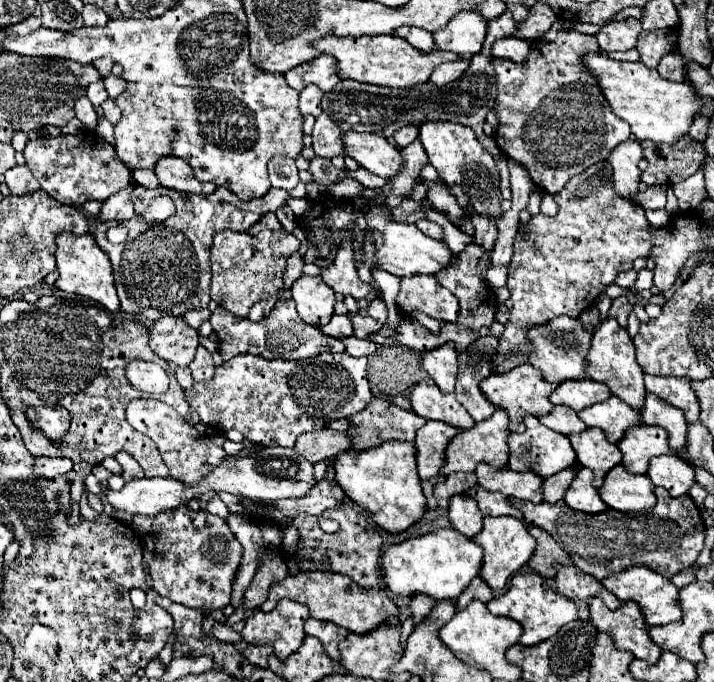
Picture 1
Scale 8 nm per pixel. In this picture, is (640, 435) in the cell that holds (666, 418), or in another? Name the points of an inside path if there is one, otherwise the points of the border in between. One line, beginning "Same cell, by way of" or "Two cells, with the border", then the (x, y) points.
Two cells, with the border (643, 424), (658, 426), (662, 429), (665, 429), (666, 433), (668, 433), (668, 445), (670, 446), (672, 453)

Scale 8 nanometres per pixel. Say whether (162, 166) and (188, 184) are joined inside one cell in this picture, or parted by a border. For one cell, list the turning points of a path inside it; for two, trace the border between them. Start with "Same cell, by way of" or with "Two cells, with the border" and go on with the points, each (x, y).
Same cell, by way of (167, 176)

